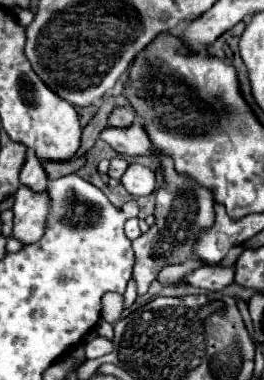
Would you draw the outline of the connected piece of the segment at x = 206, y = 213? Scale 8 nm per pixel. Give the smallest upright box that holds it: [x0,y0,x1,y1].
[133,157,213,295]

